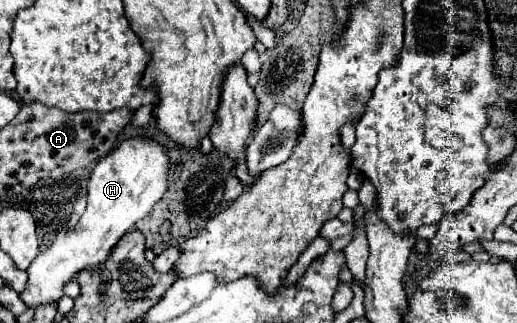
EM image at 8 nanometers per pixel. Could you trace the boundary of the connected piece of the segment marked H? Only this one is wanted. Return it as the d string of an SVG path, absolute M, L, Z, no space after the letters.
M131 138L121 142L117 150L109 156L101 158L89 178L89 198L87 210L79 218L72 231L59 232L51 246L37 254L37 258L27 268L29 280L25 290L19 294L25 306L41 306L59 302L63 294L63 286L77 278L77 274L89 266L103 264L109 258L113 246L121 240L125 232L129 232L137 220L147 216L155 202L167 190L167 170L169 158L167 150L145 138Z

